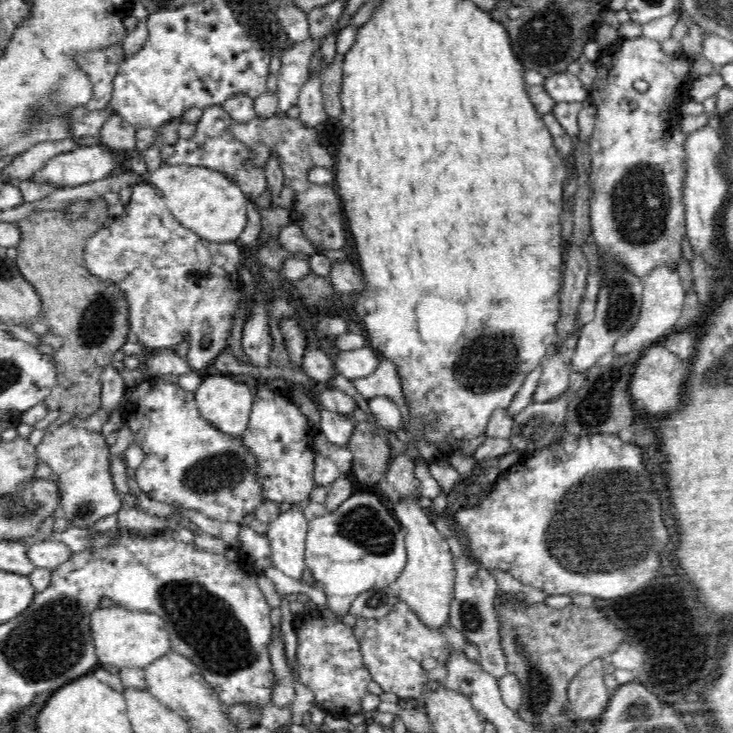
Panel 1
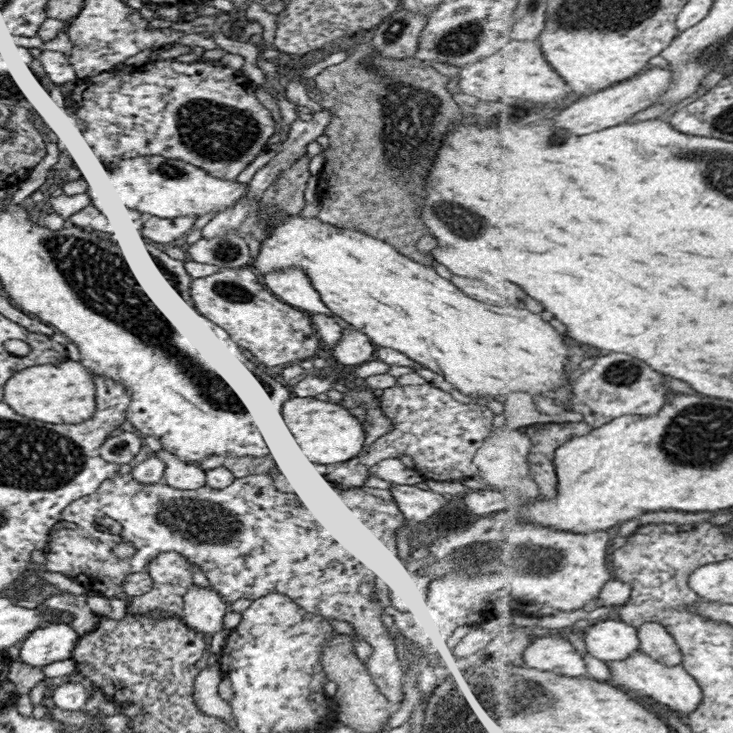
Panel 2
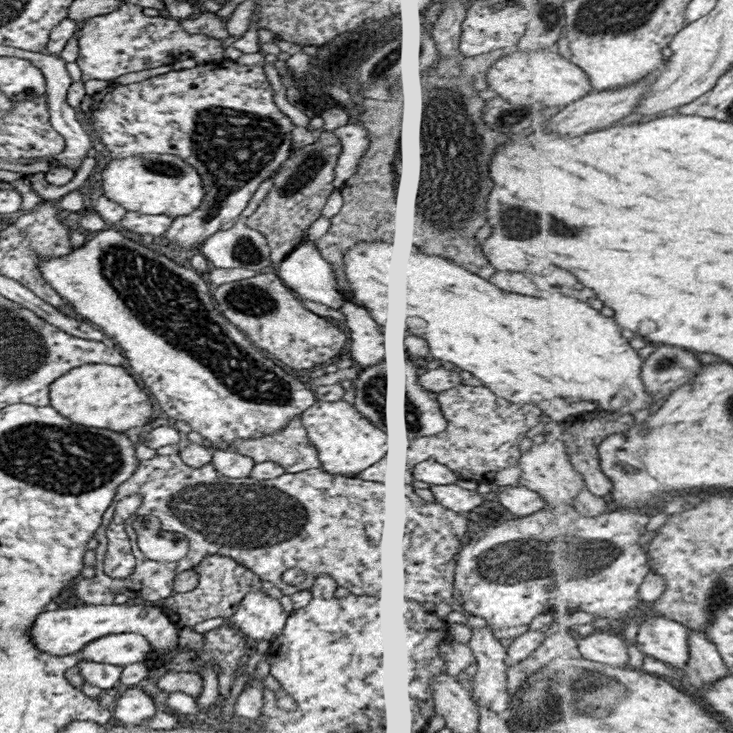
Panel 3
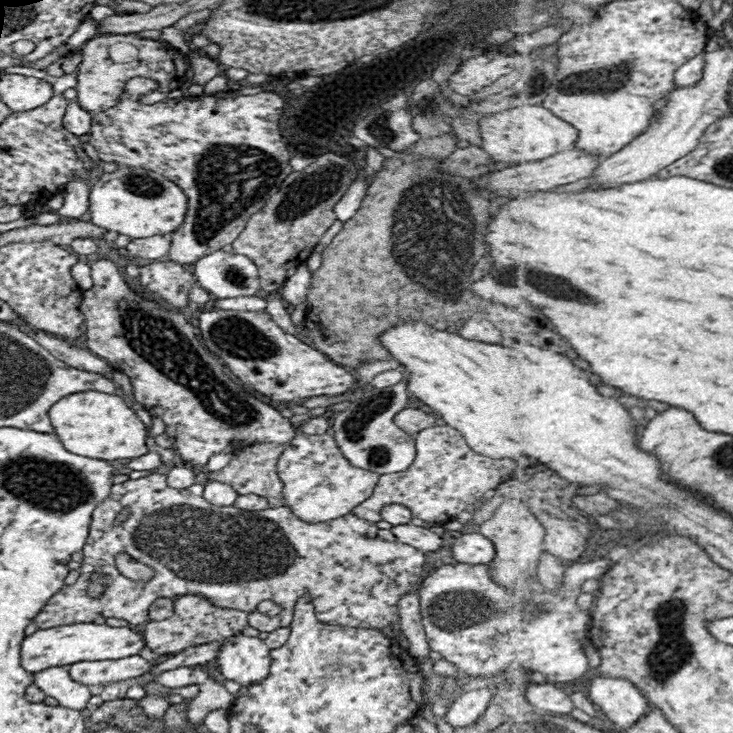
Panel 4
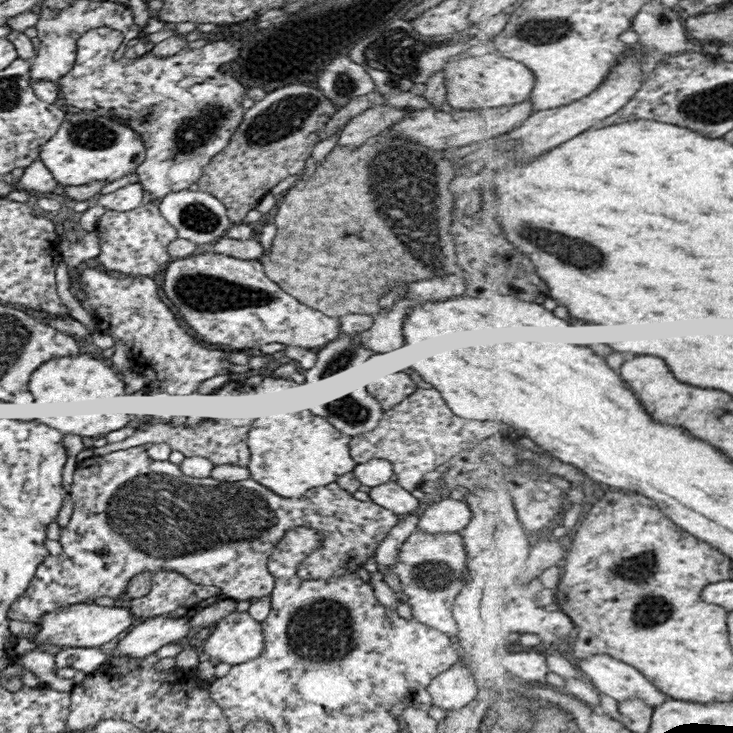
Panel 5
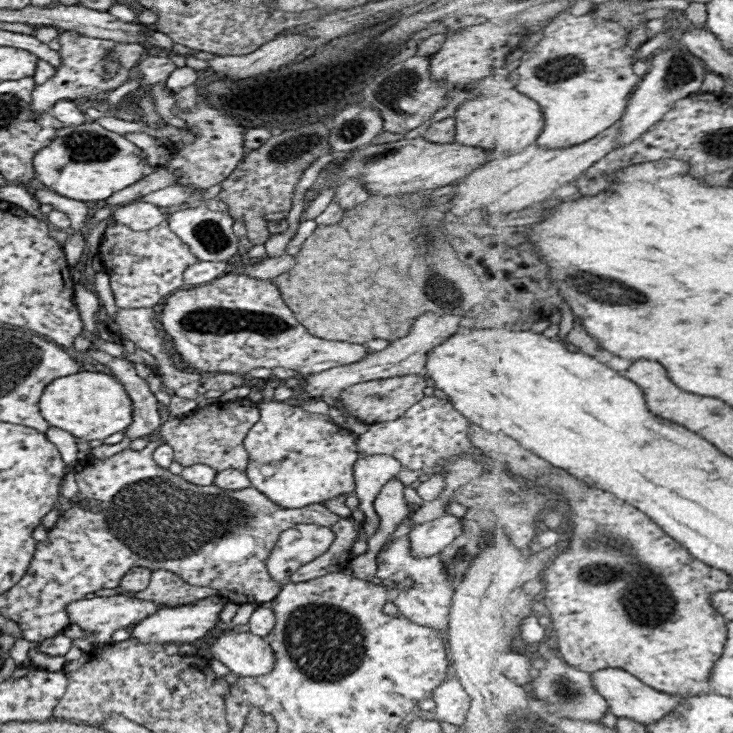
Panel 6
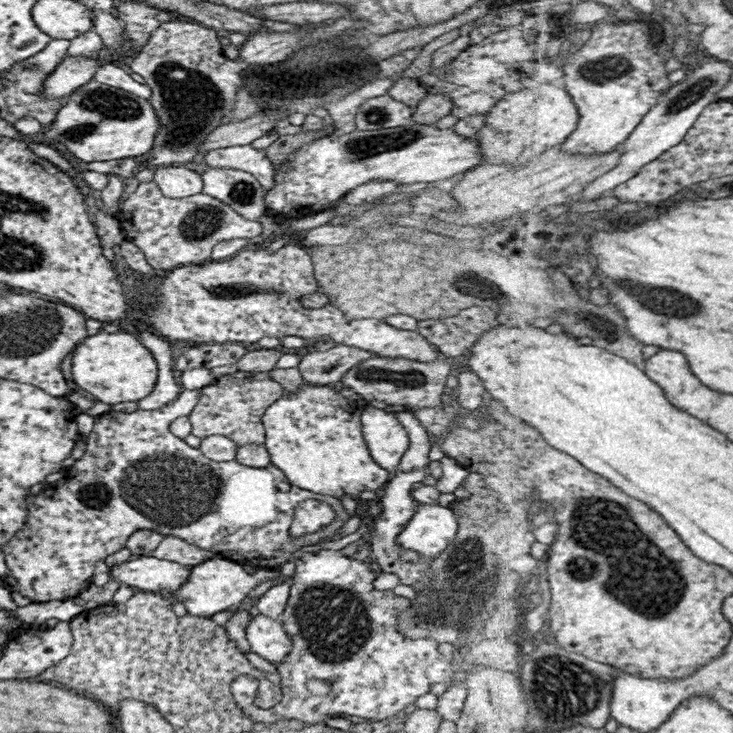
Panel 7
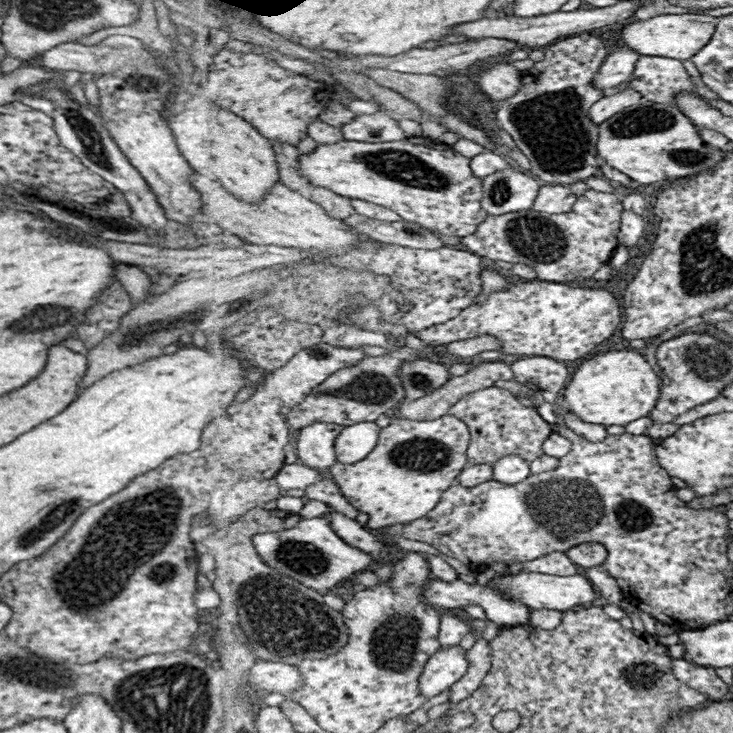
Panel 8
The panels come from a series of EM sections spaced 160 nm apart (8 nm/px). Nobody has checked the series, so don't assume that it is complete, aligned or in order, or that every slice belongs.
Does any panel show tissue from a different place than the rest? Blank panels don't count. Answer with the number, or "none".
1

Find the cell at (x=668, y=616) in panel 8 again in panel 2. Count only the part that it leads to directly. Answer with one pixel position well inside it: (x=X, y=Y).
(x=248, y=541)

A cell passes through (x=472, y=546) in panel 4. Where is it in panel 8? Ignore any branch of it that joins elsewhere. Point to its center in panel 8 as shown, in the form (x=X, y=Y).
(x=309, y=552)

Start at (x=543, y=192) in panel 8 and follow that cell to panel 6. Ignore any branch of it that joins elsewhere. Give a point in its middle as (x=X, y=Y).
(x=139, y=216)

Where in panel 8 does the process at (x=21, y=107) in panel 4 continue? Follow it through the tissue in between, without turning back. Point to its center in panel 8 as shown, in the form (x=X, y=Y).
(x=679, y=36)

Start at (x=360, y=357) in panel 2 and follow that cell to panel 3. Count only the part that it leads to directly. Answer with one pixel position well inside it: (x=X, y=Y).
(x=368, y=347)

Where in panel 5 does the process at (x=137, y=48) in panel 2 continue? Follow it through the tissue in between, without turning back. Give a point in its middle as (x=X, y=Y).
(x=58, y=30)

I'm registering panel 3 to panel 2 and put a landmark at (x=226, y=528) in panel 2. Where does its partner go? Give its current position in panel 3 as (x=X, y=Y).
(x=276, y=519)

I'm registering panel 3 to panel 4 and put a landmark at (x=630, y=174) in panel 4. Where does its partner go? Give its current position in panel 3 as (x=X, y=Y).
(x=641, y=123)

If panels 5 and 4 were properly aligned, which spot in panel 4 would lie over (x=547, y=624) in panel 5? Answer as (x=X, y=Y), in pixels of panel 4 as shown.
(x=562, y=659)

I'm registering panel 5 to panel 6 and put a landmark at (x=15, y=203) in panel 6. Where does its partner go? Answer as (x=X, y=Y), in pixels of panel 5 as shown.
(x=4, y=190)

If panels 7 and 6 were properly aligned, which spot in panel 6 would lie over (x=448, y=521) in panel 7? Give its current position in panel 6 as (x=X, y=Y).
(x=437, y=538)

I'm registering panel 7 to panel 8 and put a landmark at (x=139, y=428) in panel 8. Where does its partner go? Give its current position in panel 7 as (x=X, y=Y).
(x=596, y=421)

